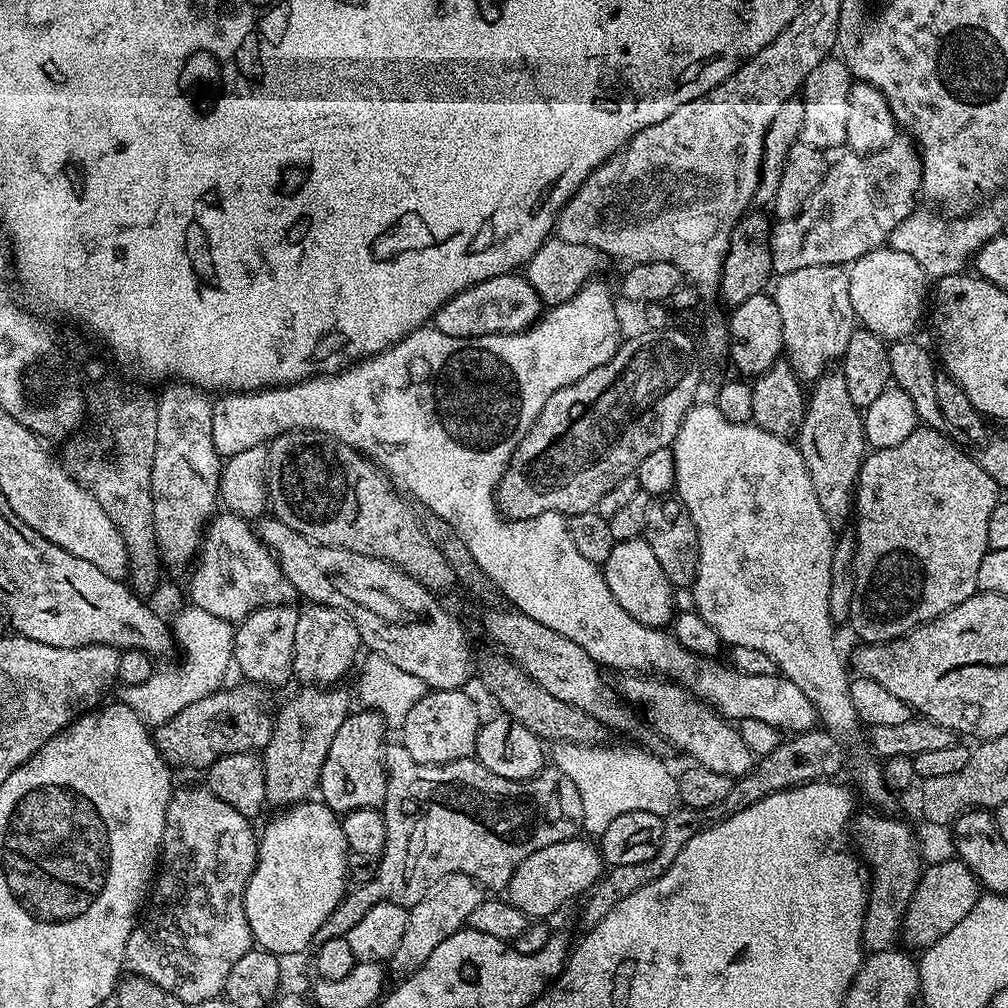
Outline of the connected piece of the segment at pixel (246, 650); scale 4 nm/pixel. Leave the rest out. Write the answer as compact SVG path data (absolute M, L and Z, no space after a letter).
M266 604L256 608L245 620L239 621L235 629L232 644L232 654L235 667L240 667L240 672L245 681L261 686L268 684L284 684L293 679L292 659L294 658L294 630L298 626L300 612L292 604Z

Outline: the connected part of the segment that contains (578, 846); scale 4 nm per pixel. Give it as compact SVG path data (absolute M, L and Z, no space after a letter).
M576 837L563 840L554 846L542 846L542 850L534 850L522 866L514 870L506 889L509 904L518 906L529 918L548 918L559 910L563 904L571 902L575 896L583 897L606 871L604 857L589 839Z

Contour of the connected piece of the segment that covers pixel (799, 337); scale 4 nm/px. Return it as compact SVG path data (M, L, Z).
M839 264L806 266L806 270L794 270L779 277L775 284L774 299L778 306L778 314L782 314L782 338L787 363L791 364L793 372L801 381L815 382L829 371L830 366L835 365L832 364L835 360L837 363L843 357L846 342L850 342L850 334L858 327L858 319L850 300L848 272Z

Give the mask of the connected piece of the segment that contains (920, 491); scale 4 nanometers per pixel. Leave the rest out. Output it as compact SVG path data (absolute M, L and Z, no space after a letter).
M918 426L910 438L898 442L898 446L889 448L877 448L865 455L860 476L856 480L854 493L854 531L856 533L856 557L854 558L854 570L856 571L856 589L854 590L854 602L852 603L852 619L850 628L856 631L857 641L865 644L889 644L891 640L897 640L899 636L905 636L913 628L924 624L927 620L938 618L944 612L949 612L954 606L966 602L966 598L975 596L978 589L978 566L982 558L990 551L986 538L986 526L990 526L990 514L994 514L994 506L998 503L998 486L986 470L982 470L979 459L967 456L965 449L957 444L955 439L949 438L941 429Z

